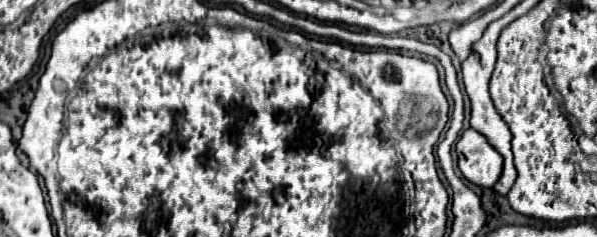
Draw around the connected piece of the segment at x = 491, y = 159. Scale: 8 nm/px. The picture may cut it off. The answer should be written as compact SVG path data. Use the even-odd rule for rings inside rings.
M473 128L465 130L457 142L459 170L475 186L493 188L503 170L503 156Z

